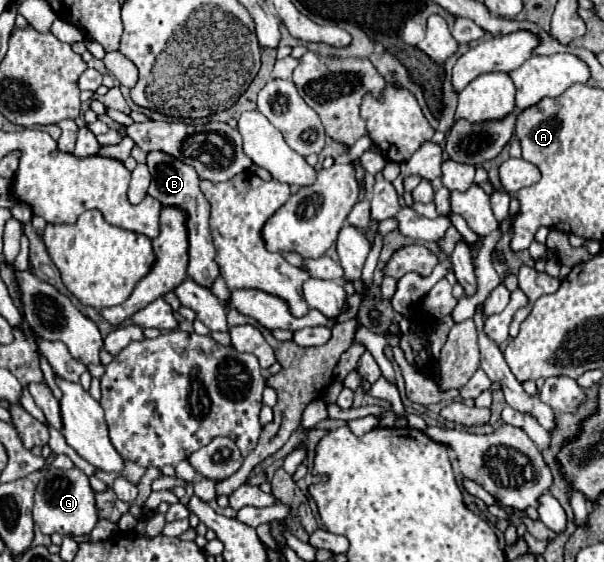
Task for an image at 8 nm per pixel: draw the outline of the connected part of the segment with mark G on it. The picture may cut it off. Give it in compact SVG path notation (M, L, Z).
M71 467L67 471L49 469L47 475L37 483L33 521L45 535L89 535L99 521L95 491L89 485L89 477L79 467Z

